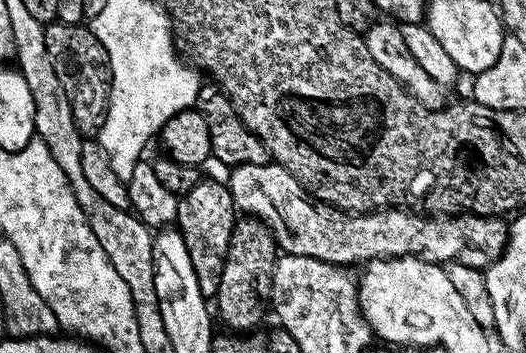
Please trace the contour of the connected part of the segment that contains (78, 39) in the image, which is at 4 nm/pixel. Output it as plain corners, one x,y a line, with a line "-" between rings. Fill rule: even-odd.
83,23
45,24
44,37
46,38
46,54
50,54
54,62
54,74
58,74
58,82
62,82
62,90
66,90
66,98
74,114
74,126
78,126
81,136
85,138
99,137
102,126
106,122
110,91
108,55
102,42
98,42
91,27

